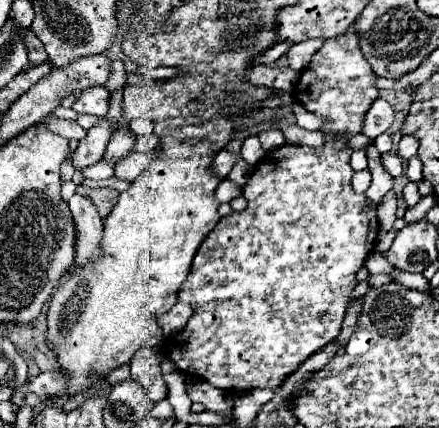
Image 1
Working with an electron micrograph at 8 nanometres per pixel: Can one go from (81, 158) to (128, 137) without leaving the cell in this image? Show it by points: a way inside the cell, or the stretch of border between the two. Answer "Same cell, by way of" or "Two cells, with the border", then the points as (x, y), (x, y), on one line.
Two cells, with the border (103, 159), (104, 152), (106, 151), (108, 142), (112, 139), (112, 134), (114, 134), (115, 132), (116, 124)

